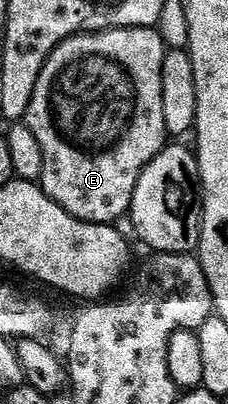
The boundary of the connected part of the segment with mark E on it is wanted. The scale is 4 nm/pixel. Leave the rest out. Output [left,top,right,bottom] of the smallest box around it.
[27,27,167,224]

